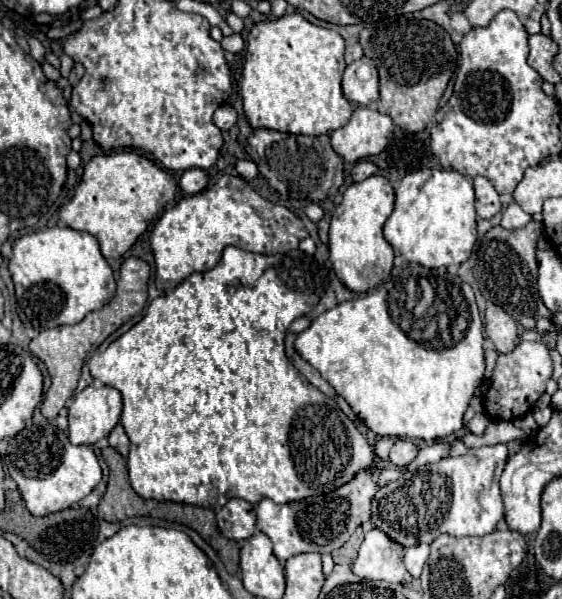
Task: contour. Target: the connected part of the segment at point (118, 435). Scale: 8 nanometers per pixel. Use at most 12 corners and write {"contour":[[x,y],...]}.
{"contour":[[122,423],[108,435],[110,447],[122,457],[128,455],[130,441]]}

